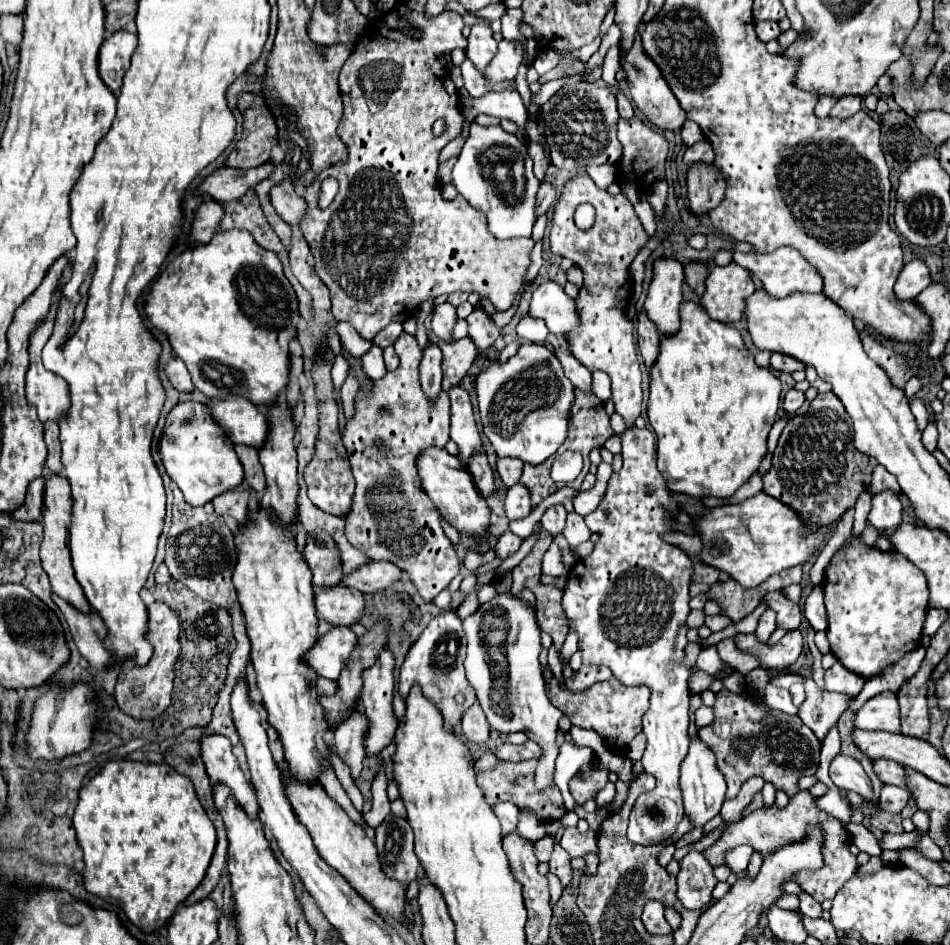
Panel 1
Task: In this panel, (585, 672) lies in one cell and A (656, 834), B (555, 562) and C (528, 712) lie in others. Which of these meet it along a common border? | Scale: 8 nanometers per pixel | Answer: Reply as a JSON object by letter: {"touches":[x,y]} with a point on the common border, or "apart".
{"A":{"touches":[600,664]},"B":"apart","C":"apart"}

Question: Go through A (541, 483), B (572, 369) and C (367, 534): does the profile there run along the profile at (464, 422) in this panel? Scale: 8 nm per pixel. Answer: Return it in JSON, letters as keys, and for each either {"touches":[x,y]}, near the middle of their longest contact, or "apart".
{"A":"apart","B":"apart","C":{"touches":[449,414]}}

